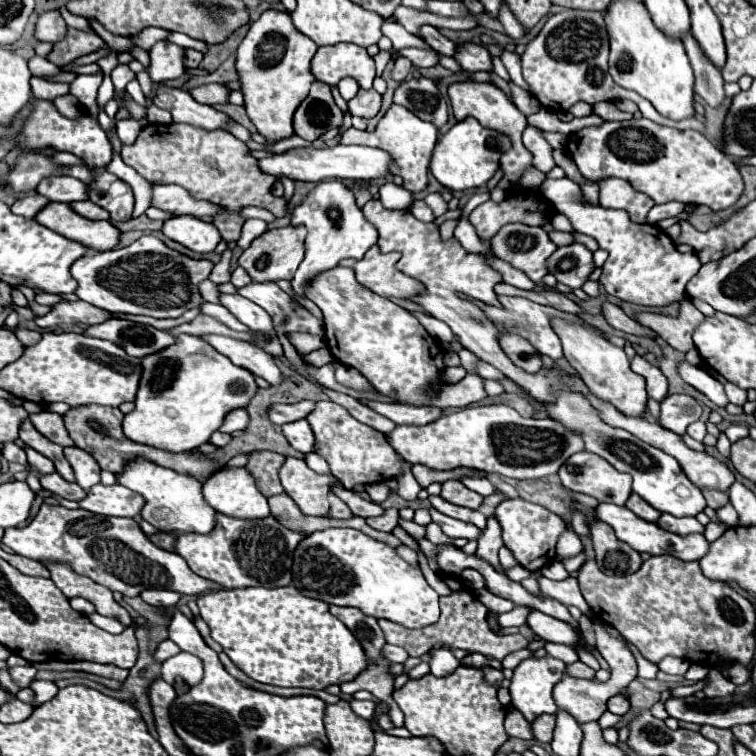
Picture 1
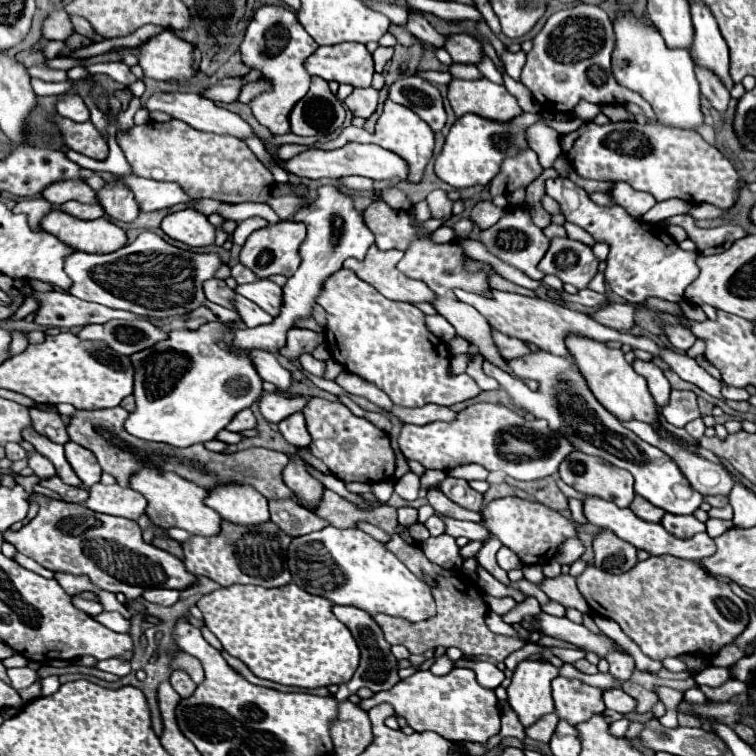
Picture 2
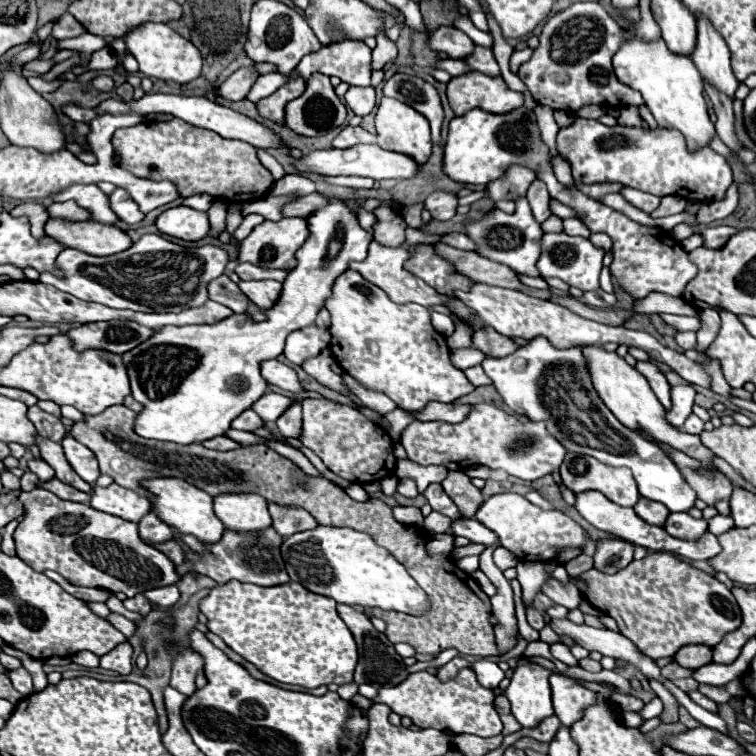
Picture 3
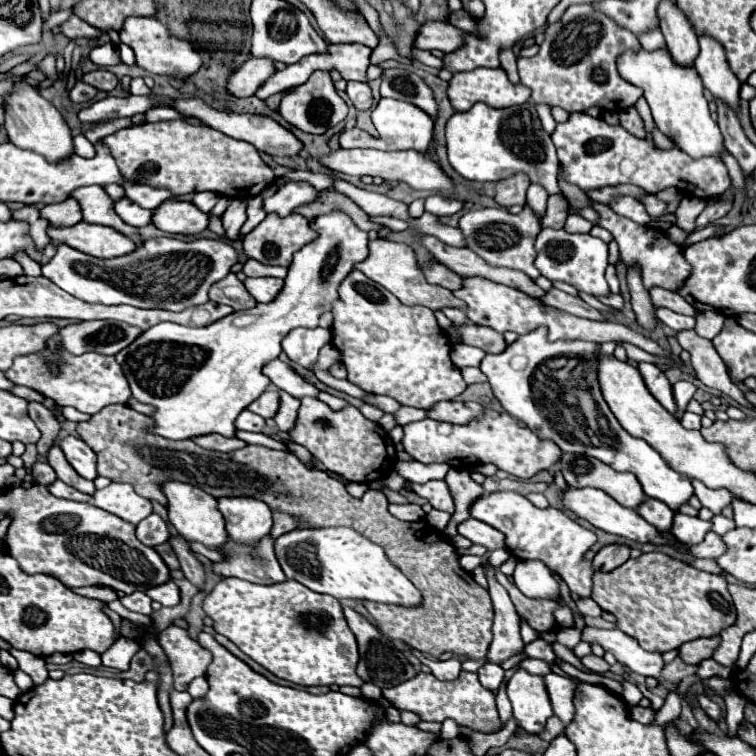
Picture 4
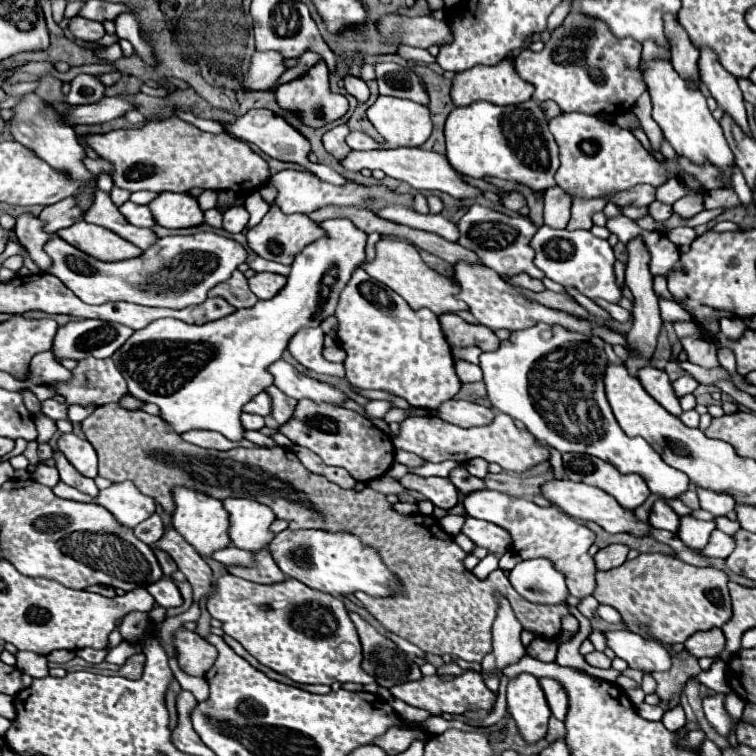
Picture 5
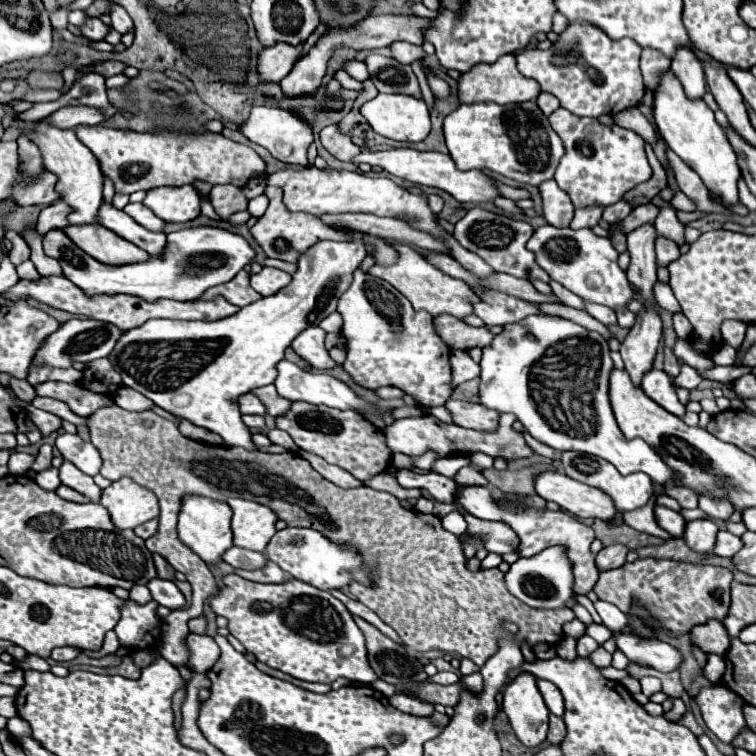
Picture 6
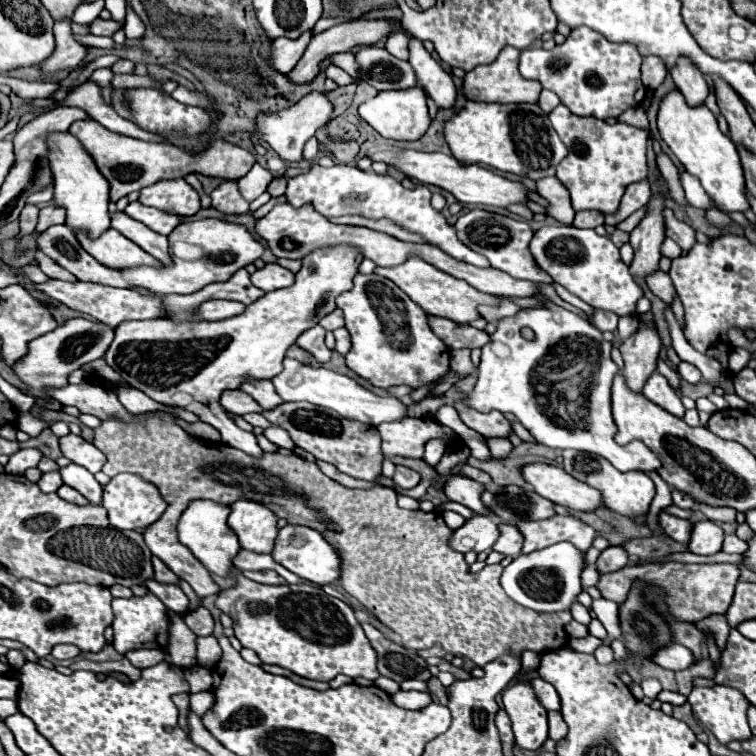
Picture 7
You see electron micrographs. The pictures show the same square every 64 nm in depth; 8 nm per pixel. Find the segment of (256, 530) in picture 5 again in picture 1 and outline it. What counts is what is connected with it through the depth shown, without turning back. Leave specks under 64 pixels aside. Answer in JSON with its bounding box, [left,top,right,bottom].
[204,468,270,520]

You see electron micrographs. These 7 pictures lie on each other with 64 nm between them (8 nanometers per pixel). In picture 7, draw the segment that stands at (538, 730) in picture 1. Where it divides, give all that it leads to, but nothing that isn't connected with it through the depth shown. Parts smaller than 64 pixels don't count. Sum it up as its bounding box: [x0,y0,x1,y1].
[548,710,568,742]

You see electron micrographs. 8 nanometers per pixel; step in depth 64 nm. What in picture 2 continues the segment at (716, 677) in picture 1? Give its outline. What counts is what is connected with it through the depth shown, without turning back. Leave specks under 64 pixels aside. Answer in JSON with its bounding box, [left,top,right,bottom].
[700,678,748,703]

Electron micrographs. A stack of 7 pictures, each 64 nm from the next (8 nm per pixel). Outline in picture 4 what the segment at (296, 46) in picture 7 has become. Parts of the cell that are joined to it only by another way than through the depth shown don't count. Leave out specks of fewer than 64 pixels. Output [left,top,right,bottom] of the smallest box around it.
[228,56,276,96]

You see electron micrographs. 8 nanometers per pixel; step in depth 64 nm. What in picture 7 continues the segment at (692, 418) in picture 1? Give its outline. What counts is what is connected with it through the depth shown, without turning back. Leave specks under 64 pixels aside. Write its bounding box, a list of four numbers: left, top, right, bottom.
[678,362,702,384]

